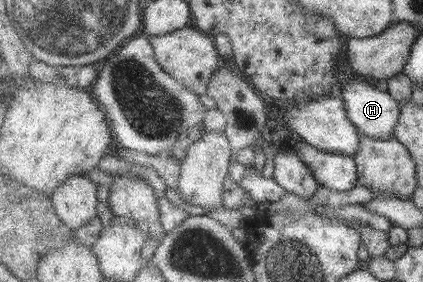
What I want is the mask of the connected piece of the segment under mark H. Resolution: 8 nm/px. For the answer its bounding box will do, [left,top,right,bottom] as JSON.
[343,79,402,139]

